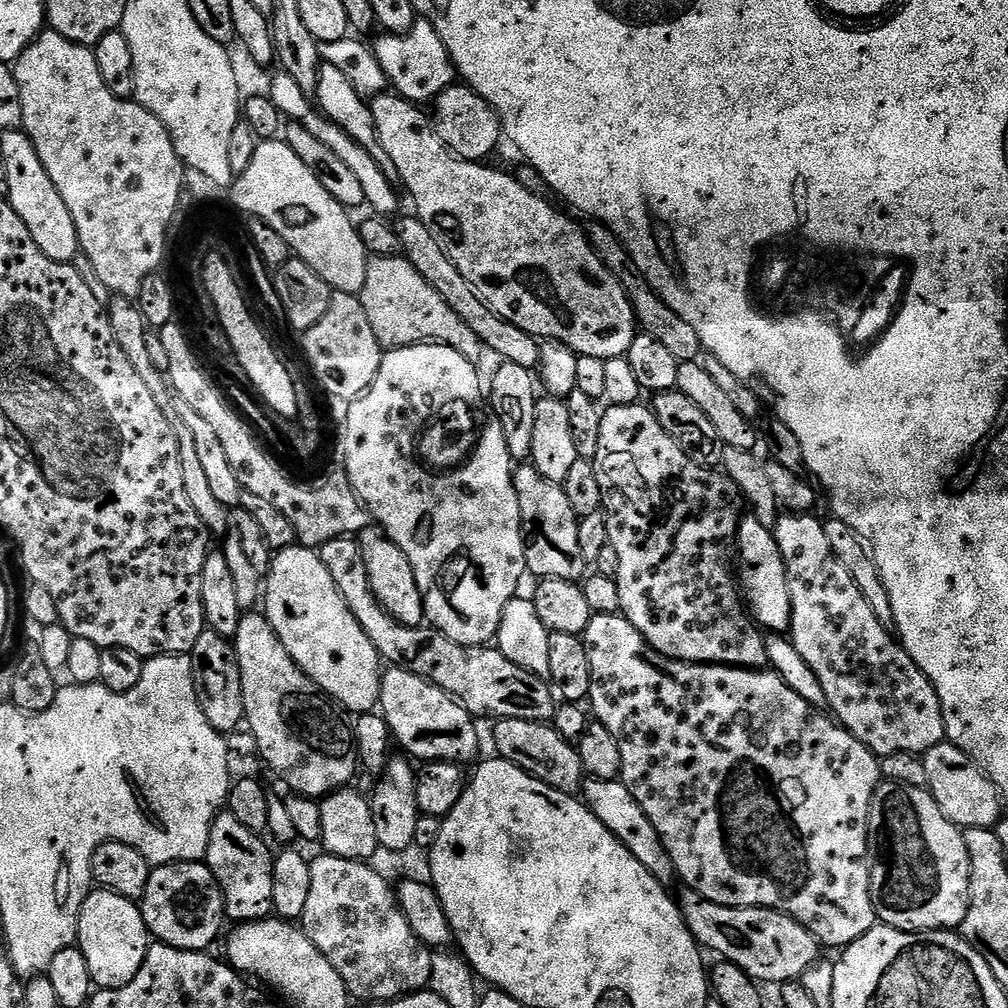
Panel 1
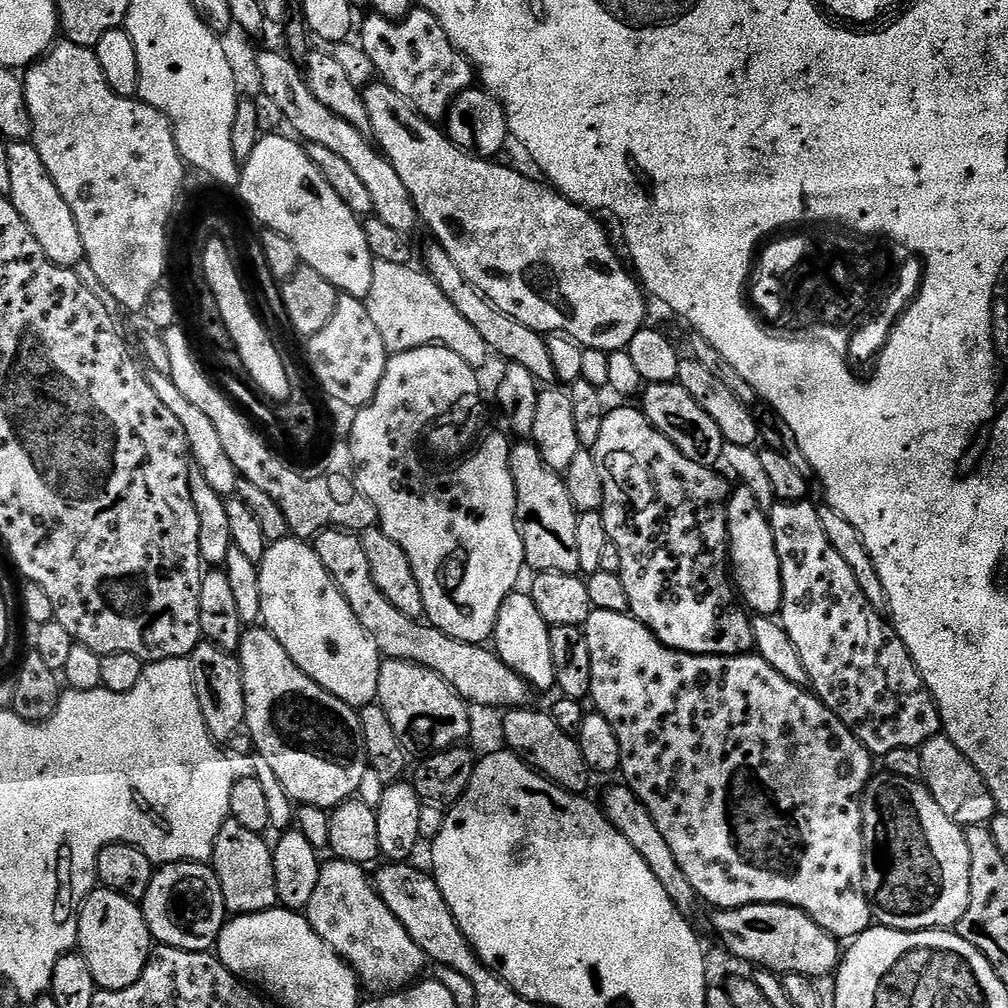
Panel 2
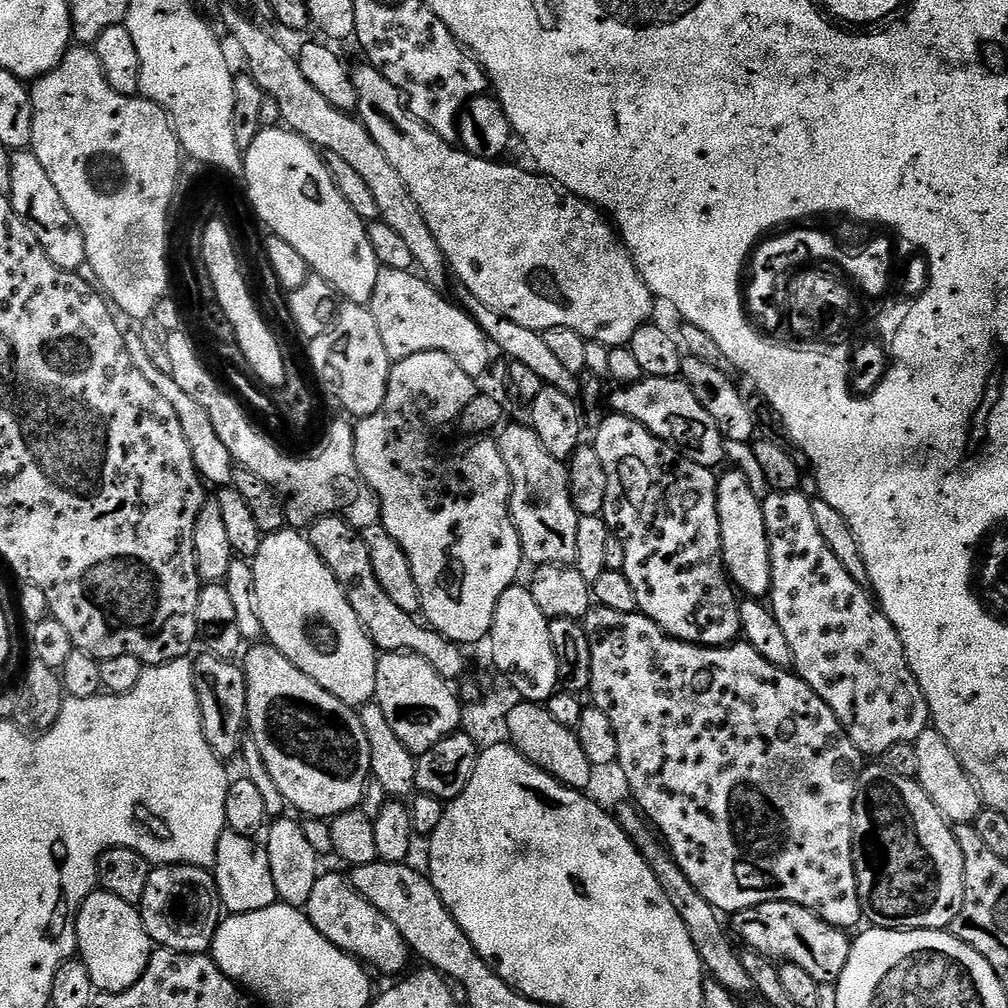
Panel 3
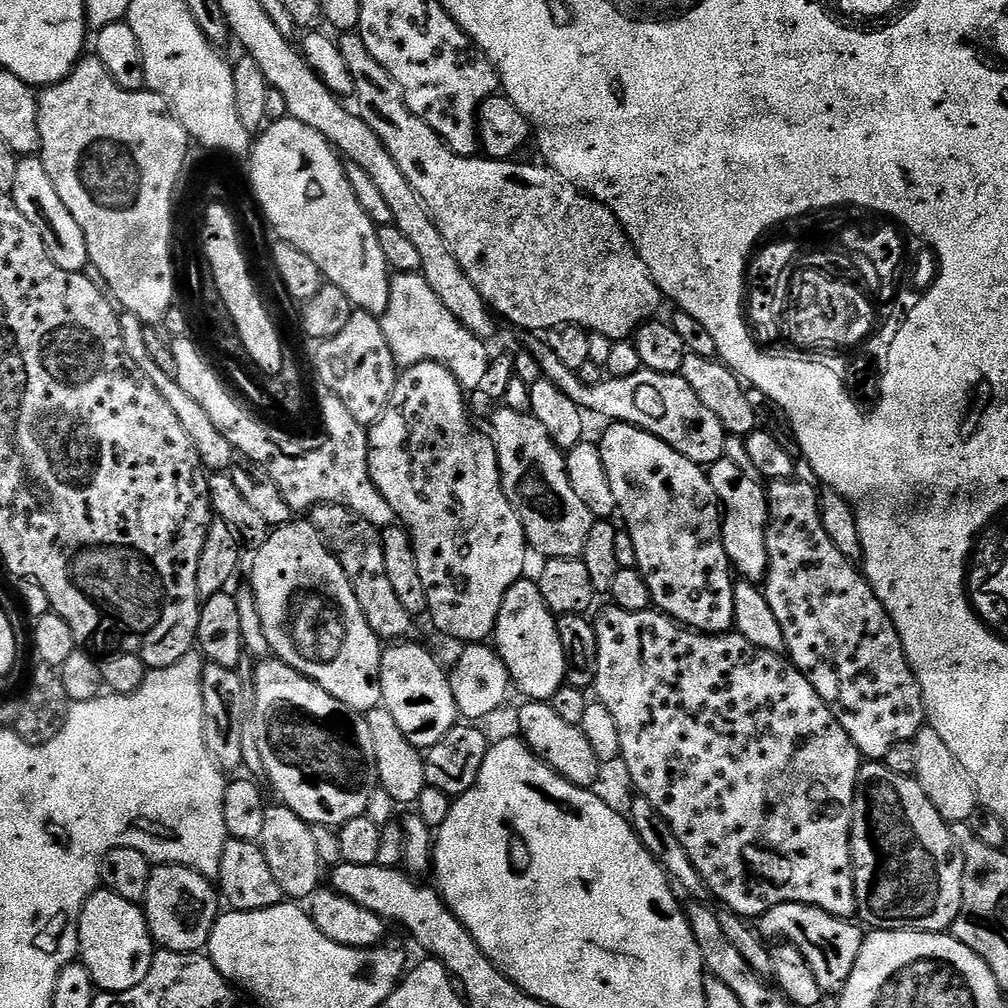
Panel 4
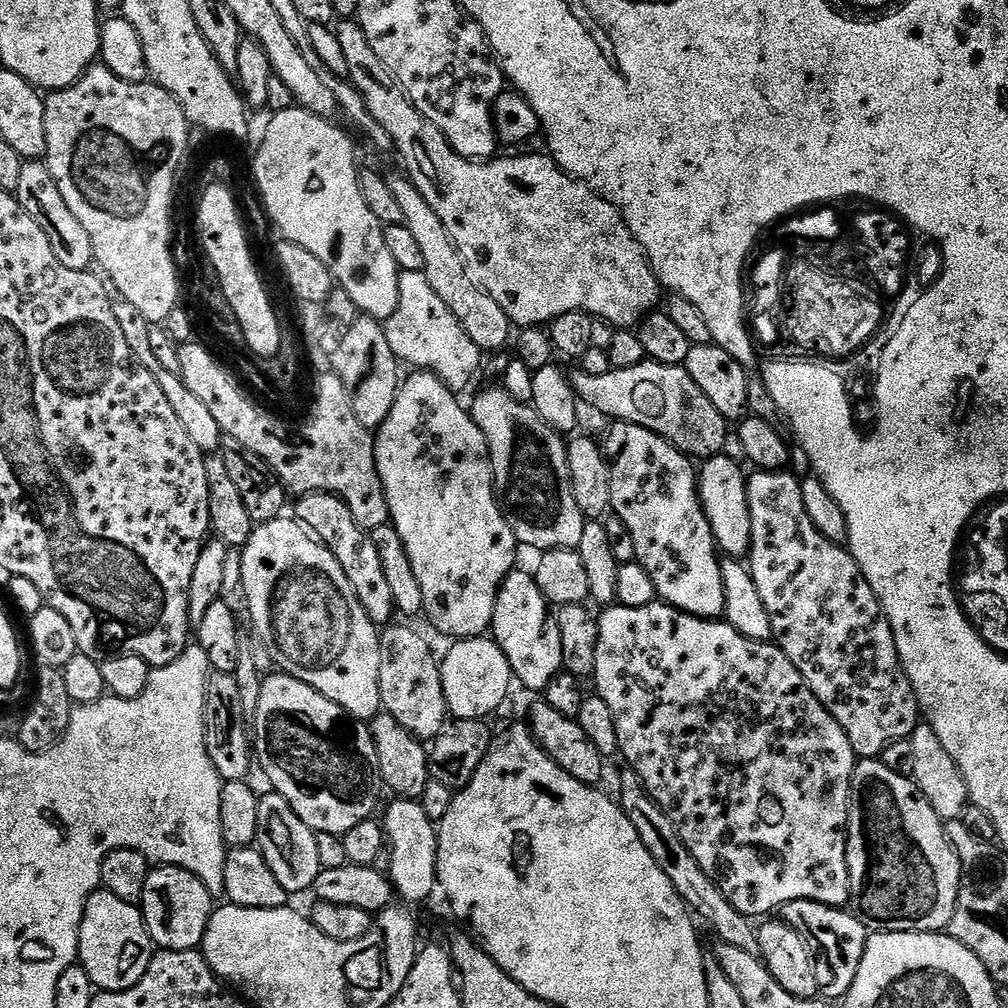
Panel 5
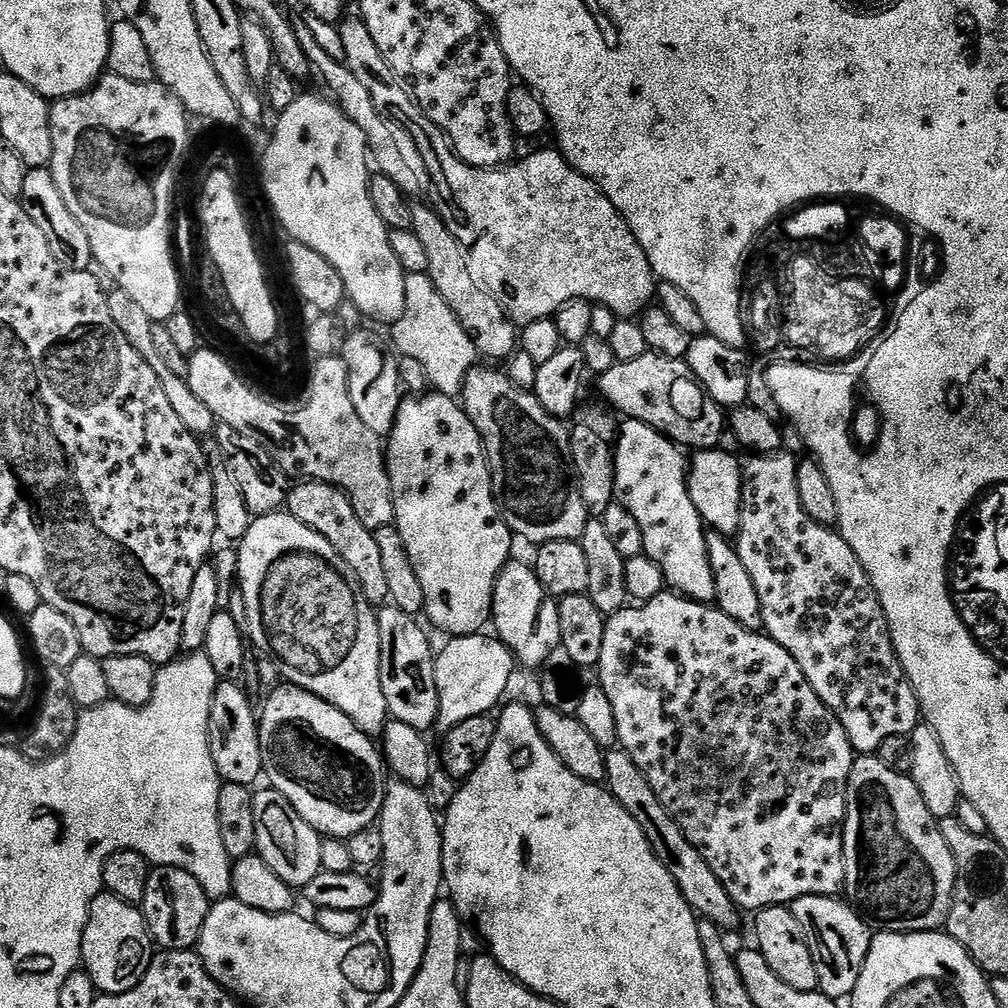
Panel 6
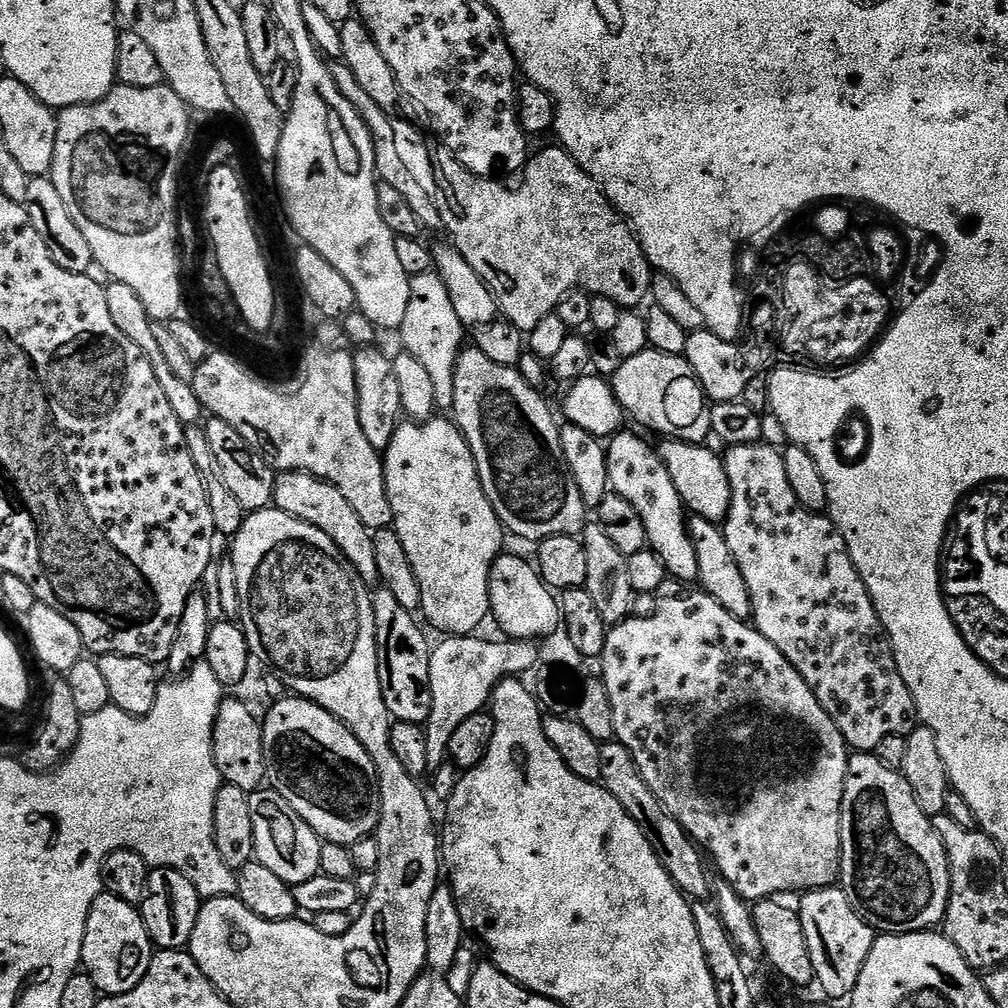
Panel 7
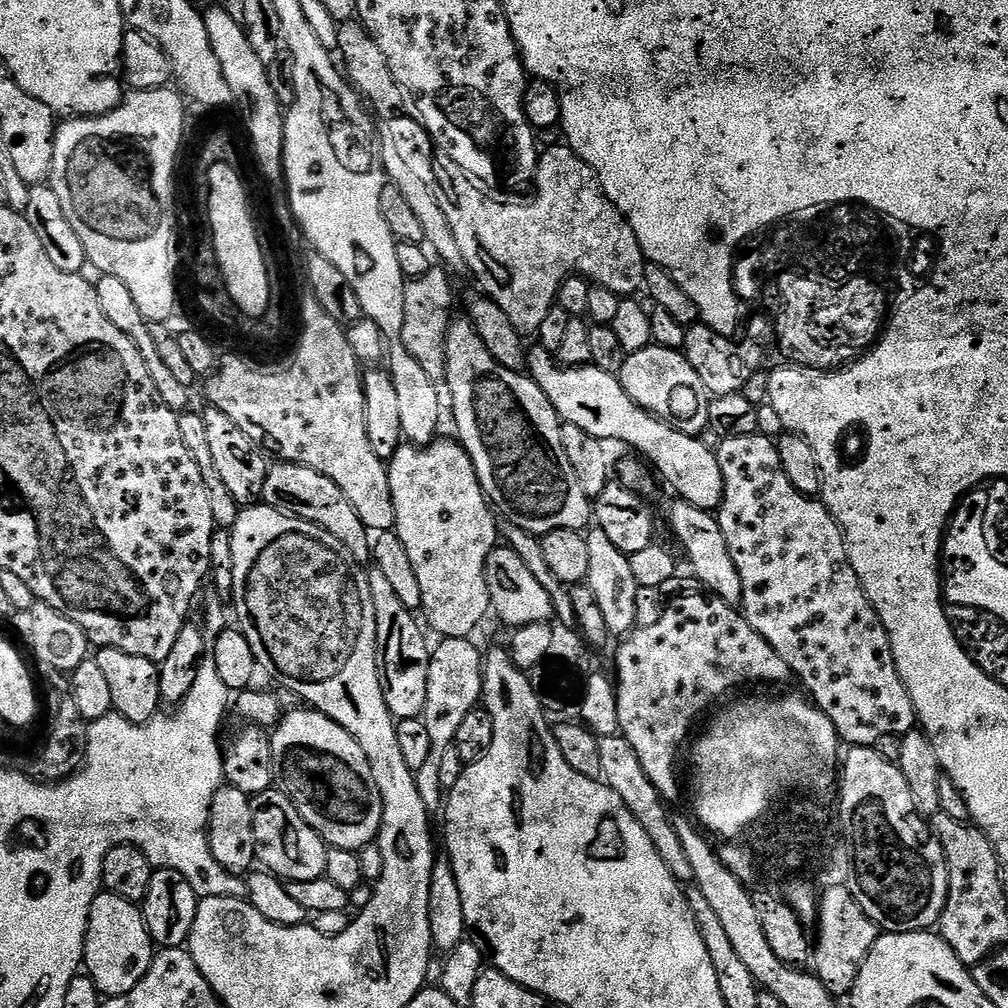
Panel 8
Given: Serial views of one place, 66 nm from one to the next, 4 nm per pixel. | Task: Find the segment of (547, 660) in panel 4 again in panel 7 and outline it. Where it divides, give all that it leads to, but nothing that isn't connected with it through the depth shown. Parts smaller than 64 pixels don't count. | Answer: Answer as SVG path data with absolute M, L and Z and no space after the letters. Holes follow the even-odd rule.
M501 554L496 557L490 570L488 593L490 594L491 619L500 623L505 637L514 640L539 641L539 636L548 636L561 627L560 602L531 563L520 556Z

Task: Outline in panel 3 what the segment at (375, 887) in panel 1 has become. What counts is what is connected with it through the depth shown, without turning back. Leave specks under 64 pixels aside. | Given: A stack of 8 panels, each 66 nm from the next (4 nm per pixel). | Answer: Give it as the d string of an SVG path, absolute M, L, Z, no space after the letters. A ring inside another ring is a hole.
M325 871L317 875L314 890L306 905L308 920L334 946L338 946L349 956L355 956L365 965L377 968L380 972L400 972L408 964L410 949L408 943L398 934L398 930L352 885L347 875Z

